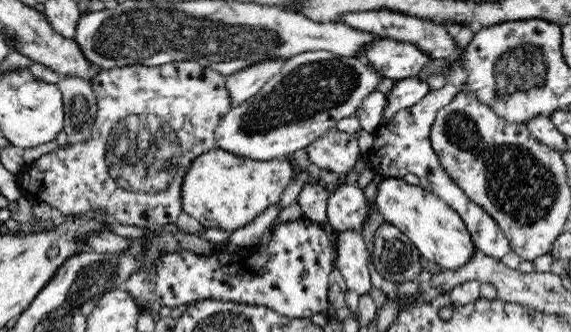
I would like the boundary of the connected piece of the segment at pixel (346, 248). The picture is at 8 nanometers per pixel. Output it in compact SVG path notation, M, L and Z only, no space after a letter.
M348 230L336 239L337 270L342 273L347 288L356 294L368 294L372 290L368 269L368 248L360 232Z

